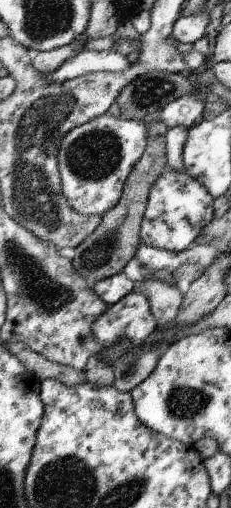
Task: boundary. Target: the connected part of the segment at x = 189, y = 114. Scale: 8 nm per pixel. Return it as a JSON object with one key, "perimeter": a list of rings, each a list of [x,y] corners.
{"perimeter":[[[192,93],[186,94],[180,97],[180,99],[167,103],[157,113],[156,118],[164,122],[168,129],[175,128],[176,126],[190,129],[202,121],[204,104],[205,102],[196,99]]]}

